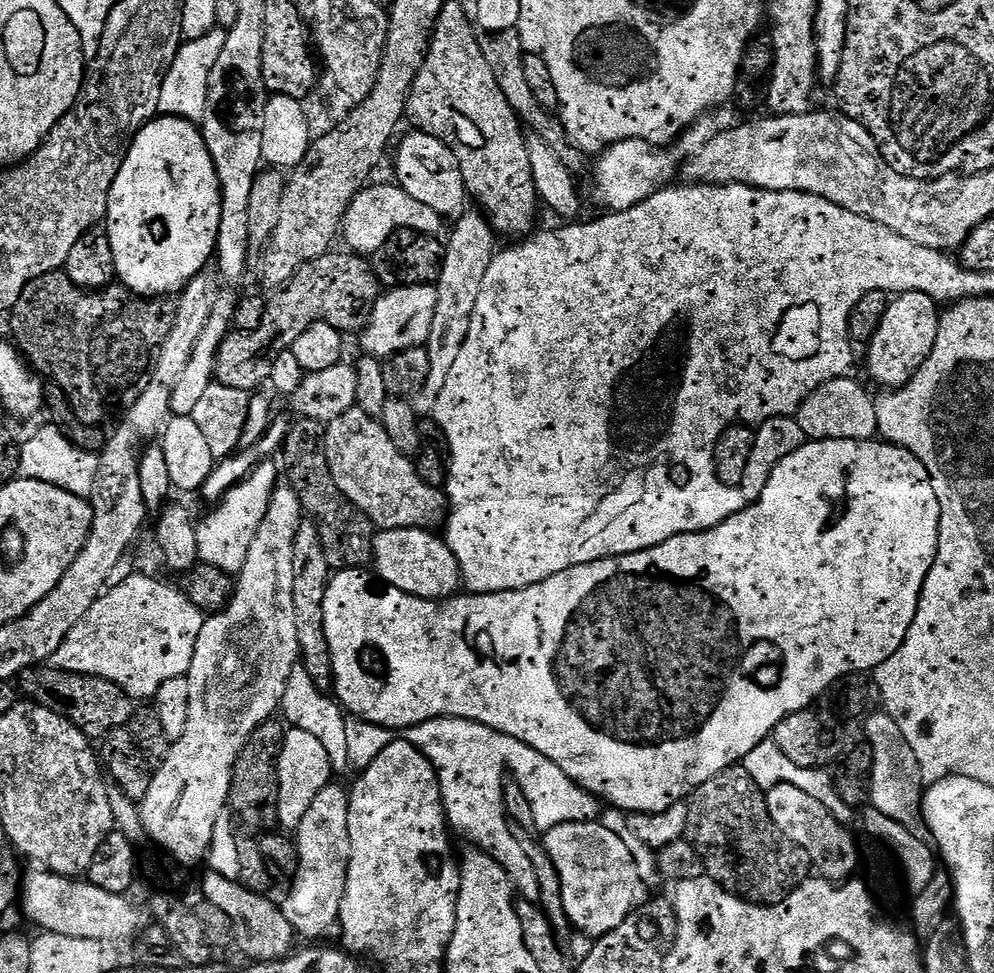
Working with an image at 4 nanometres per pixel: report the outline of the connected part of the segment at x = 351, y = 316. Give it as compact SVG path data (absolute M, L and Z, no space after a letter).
M333 250L328 255L318 258L312 264L302 266L294 278L275 293L273 300L266 303L266 314L262 314L262 322L256 332L229 331L228 337L222 342L222 346L216 351L215 383L222 386L232 386L234 390L252 394L269 383L274 370L274 358L278 354L289 351L298 342L300 335L317 322L329 324L337 328L341 334L359 334L368 325L368 316L372 307L376 305L376 299L382 295L382 285L376 279L376 272L371 263L363 256L357 256L347 250Z

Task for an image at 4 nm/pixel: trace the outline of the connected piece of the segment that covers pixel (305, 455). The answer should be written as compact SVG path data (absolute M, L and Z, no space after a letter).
M296 418L291 421L291 428L289 433L286 434L282 449L284 468L288 471L286 483L289 488L294 490L294 494L298 494L298 502L300 503L303 515L307 517L318 530L318 538L322 538L322 550L326 554L326 562L328 563L329 569L331 569L333 573L345 572L351 568L367 569L369 565L372 564L374 525L370 518L366 518L366 514L359 512L359 510L345 498L342 494L342 490L338 490L338 486L330 474L330 466L326 458L324 430L325 425L314 422L313 420Z

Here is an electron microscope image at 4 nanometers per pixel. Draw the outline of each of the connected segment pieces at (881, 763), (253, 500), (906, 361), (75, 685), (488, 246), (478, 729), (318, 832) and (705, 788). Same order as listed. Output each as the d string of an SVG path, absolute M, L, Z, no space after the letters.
M883 710L877 712L871 713L865 719L867 722L864 728L867 738L865 741L874 754L869 803L871 807L903 826L912 838L929 843L932 840L932 832L929 831L923 815L923 794L926 785L922 778L922 768L914 750L911 749L910 742L903 737L898 722L895 722L894 718L890 718Z
M263 462L257 465L244 480L221 497L204 521L196 524L198 554L203 563L229 574L239 574L242 570L250 542L254 542L254 534L258 534L262 518L266 518L266 506L270 504L272 491L278 483L276 468L272 464L274 463Z
M901 292L889 303L886 314L882 314L882 322L878 330L868 341L868 376L876 384L881 384L881 389L895 390L904 387L912 380L912 376L922 366L929 354L934 350L934 342L938 338L938 326L942 315L938 301L930 298L925 292Z
M48 664L27 668L20 672L16 684L21 695L31 703L43 705L56 714L62 714L68 721L82 728L91 740L103 739L112 730L127 727L136 707L132 697L126 695L116 683L108 679L62 671Z
M476 210L467 212L455 221L457 224L452 228L452 237L446 240L440 278L434 285L436 309L426 345L430 356L430 372L426 378L426 386L422 386L422 390L411 401L413 410L420 418L432 416L438 394L442 394L442 386L446 386L446 378L454 367L454 361L458 359L458 350L462 350L466 342L474 306L478 302L478 290L482 290L482 278L486 278L486 270L490 270L490 262L498 248L497 233L492 231L487 216Z
M442 716L438 720L427 720L426 722L420 723L418 726L413 728L407 728L403 731L403 739L410 742L413 746L423 754L434 766L436 771L436 777L440 783L440 797L444 803L444 815L448 818L451 831L453 833L461 832L466 839L469 840L469 845L475 846L479 851L486 852L492 855L492 857L500 863L502 870L506 870L506 874L512 880L515 891L523 894L523 892L540 892L538 888L538 878L534 878L534 865L526 858L526 853L522 851L522 846L518 846L518 838L514 838L512 833L513 825L510 823L508 816L505 815L504 811L504 784L506 777L509 775L508 768L510 771L511 779L518 781L521 784L522 790L525 791L526 798L529 799L530 806L534 810L534 818L536 819L537 826L540 830L547 830L558 826L559 824L569 824L570 822L586 822L587 824L599 821L602 816L602 807L600 808L601 801L597 797L590 795L585 788L581 788L579 784L566 775L562 770L558 770L558 766L554 766L554 762L550 762L550 758L546 758L542 754L538 754L538 750L534 750L530 746L526 746L526 742L518 742L518 738L510 738L506 734L502 734L498 730L490 730L486 726L482 726L478 722L473 720L459 720L457 716Z
M333 782L325 786L322 794L310 802L310 810L302 814L302 822L294 829L294 843L298 854L298 870L290 881L292 889L288 897L282 900L282 907L286 914L286 922L294 926L297 937L324 936L333 927L337 927L340 919L340 907L348 881L348 863L352 857L350 846L350 818L348 817L348 792L340 789L339 783Z
M743 766L727 768L710 782L702 782L686 803L687 835L694 838L703 871L727 892L751 904L780 904L809 879L808 855L774 826L765 789L750 778Z

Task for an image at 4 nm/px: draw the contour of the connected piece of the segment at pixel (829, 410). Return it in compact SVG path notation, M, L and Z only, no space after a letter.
M853 378L831 380L811 392L794 413L808 440L871 440L877 435L875 399Z

